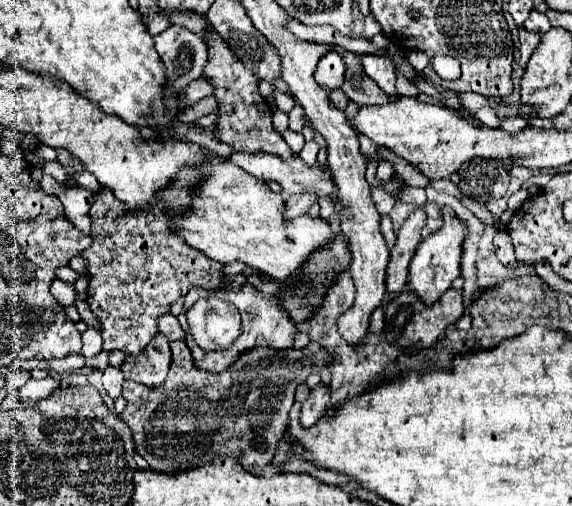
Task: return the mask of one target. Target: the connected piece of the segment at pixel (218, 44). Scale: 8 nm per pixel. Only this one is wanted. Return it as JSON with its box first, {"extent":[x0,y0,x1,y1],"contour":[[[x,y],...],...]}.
{"extent":[203,30,293,158],"contour":[[[213,30],[207,50],[209,62],[203,70],[203,76],[215,86],[215,98],[219,100],[219,120],[215,136],[231,144],[235,152],[271,152],[281,158],[289,158],[293,152],[271,124],[271,108],[257,90],[257,76],[243,68],[243,64],[235,58],[231,48]]]}

